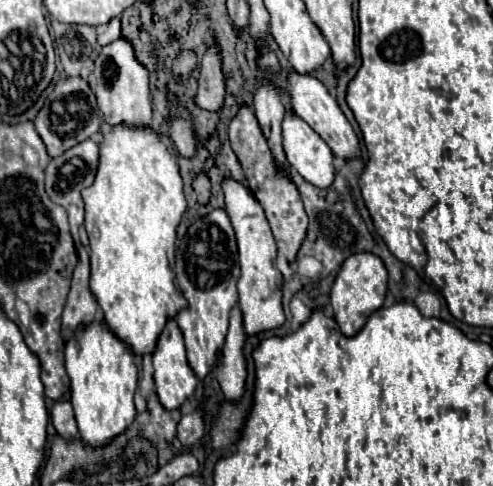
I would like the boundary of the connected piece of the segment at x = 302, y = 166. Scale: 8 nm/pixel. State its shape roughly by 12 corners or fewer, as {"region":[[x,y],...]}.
{"region":[[294,112],[282,120],[290,166],[318,188],[332,184],[332,150]]}

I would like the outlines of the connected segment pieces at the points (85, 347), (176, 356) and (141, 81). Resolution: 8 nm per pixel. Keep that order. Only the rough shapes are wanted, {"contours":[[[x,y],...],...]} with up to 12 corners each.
{"contours":[[[104,322],[66,342],[84,442],[132,424],[136,356]],[[170,318],[158,336],[156,394],[174,410],[194,394],[198,376],[182,332]],[[126,38],[102,46],[92,88],[110,126],[152,124],[148,70]]]}

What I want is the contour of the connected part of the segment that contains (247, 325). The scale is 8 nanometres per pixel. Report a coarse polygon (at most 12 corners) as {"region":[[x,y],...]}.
{"region":[[222,180],[240,254],[248,336],[284,324],[282,274],[262,206]]}

